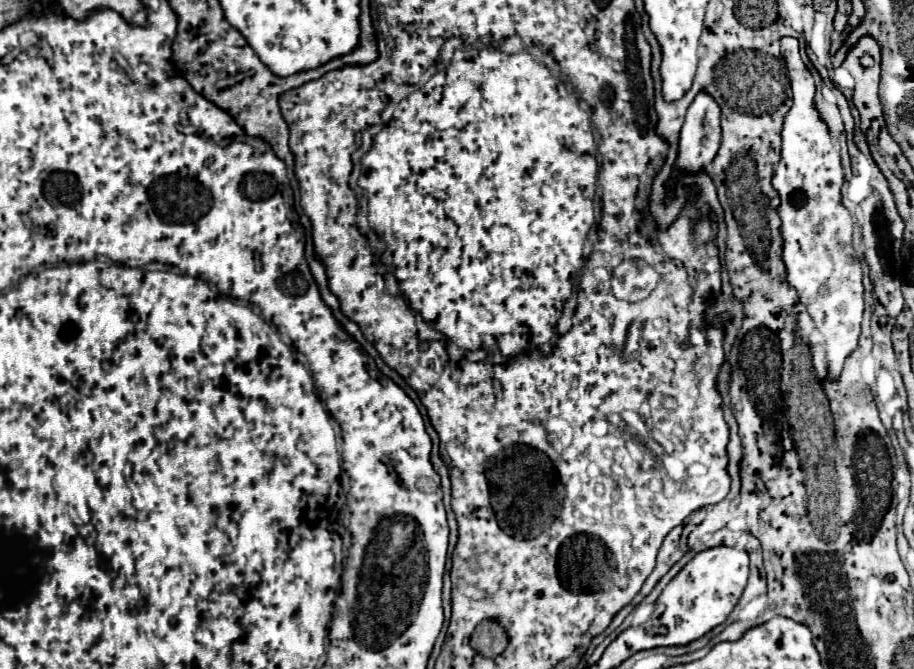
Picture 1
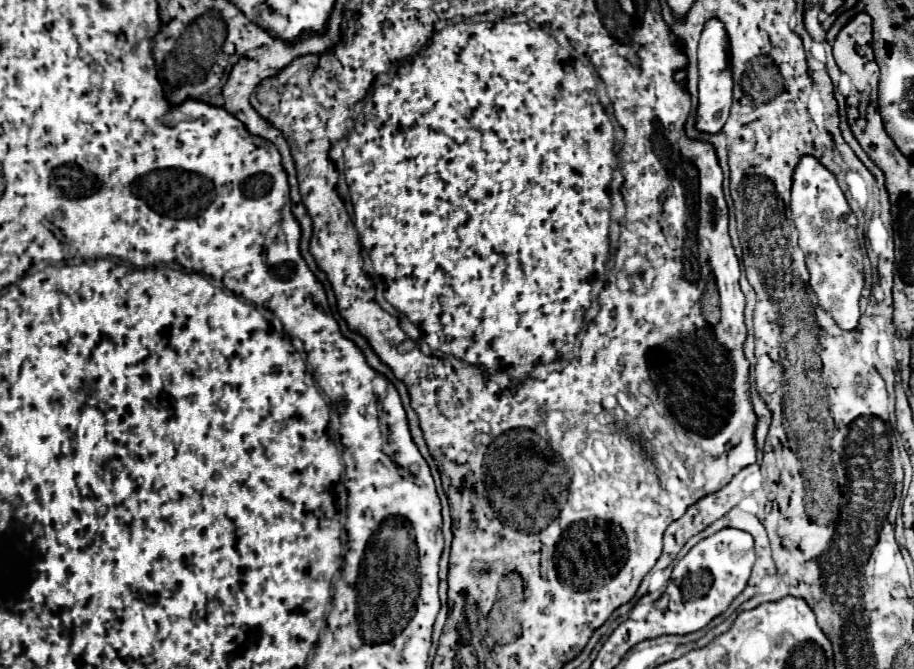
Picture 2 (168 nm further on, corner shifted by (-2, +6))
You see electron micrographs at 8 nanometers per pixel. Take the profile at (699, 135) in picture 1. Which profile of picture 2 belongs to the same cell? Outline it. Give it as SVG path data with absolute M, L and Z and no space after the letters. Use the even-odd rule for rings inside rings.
M709 20L699 40L699 106L695 128L699 132L717 134L723 130L729 108L731 108L731 94L733 94L733 80L729 68L729 52L727 52L727 32L719 20Z

